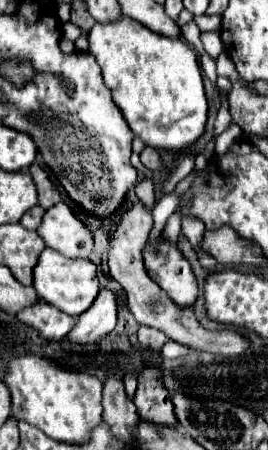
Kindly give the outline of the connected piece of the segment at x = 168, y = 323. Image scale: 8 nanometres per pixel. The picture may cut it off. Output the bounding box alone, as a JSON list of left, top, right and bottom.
[108,202,252,356]

